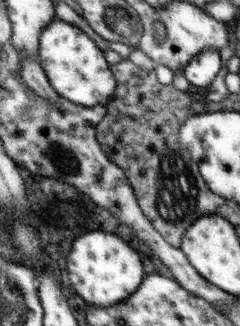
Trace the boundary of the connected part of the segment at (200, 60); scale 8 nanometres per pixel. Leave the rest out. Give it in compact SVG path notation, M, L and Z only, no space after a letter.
M214 49L198 53L184 67L186 79L196 87L208 88L220 73L220 54Z

